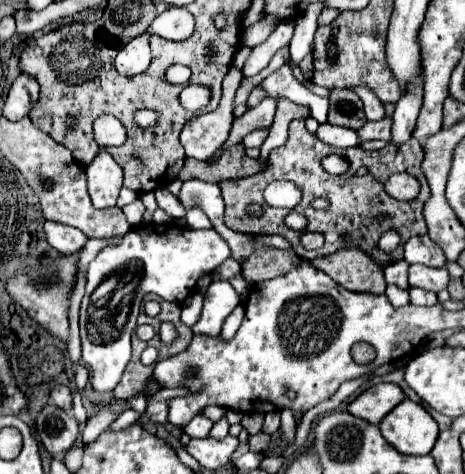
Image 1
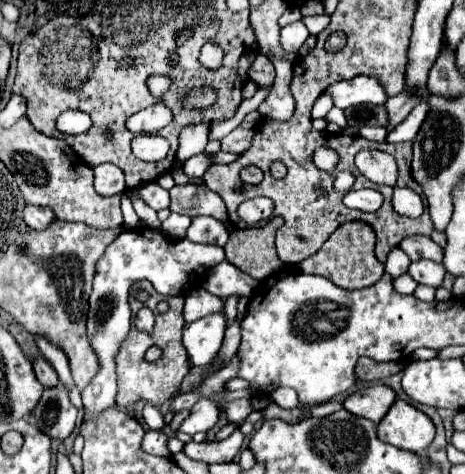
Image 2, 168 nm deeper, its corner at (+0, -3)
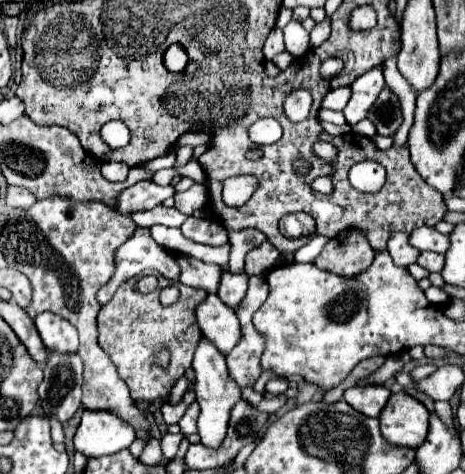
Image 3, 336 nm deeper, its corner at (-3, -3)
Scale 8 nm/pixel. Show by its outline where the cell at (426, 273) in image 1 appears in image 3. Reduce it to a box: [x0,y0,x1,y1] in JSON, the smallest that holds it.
[417,251,445,271]

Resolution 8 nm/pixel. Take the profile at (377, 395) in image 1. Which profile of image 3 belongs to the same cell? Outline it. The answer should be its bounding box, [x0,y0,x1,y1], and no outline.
[343,385,391,417]

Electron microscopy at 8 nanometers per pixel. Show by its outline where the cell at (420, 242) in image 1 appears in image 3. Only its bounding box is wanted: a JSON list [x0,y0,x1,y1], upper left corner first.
[411,227,449,253]

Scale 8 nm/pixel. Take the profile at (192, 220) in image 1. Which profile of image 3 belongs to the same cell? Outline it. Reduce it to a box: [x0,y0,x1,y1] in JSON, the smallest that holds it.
[181,217,229,247]

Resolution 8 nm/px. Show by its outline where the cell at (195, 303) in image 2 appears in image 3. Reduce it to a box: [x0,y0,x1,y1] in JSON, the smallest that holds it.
[197,295,241,355]

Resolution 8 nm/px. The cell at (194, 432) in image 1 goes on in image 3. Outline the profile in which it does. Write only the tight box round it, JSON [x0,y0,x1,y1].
[177,403,199,435]

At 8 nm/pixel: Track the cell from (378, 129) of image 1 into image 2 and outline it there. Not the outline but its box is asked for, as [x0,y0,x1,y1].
[386,89,422,131]

